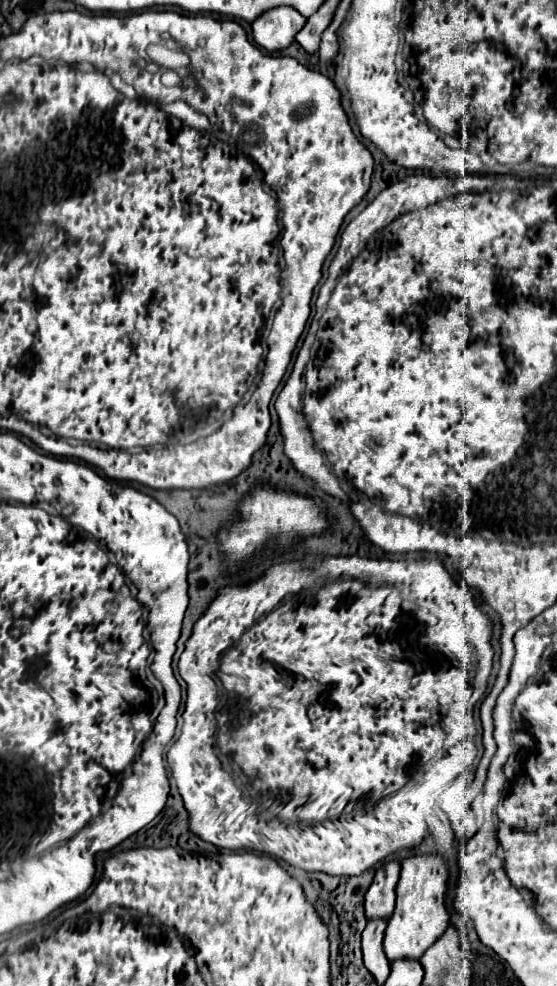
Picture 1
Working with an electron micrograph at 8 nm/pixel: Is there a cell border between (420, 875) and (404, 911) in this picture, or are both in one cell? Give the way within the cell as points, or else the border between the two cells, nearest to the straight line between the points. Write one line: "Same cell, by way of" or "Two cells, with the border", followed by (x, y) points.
Same cell, by way of (414, 896)

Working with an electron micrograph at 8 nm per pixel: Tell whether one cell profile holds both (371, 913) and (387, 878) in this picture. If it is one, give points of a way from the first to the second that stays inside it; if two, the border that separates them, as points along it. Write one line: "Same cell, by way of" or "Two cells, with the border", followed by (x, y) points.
Same cell, by way of (388, 901)

